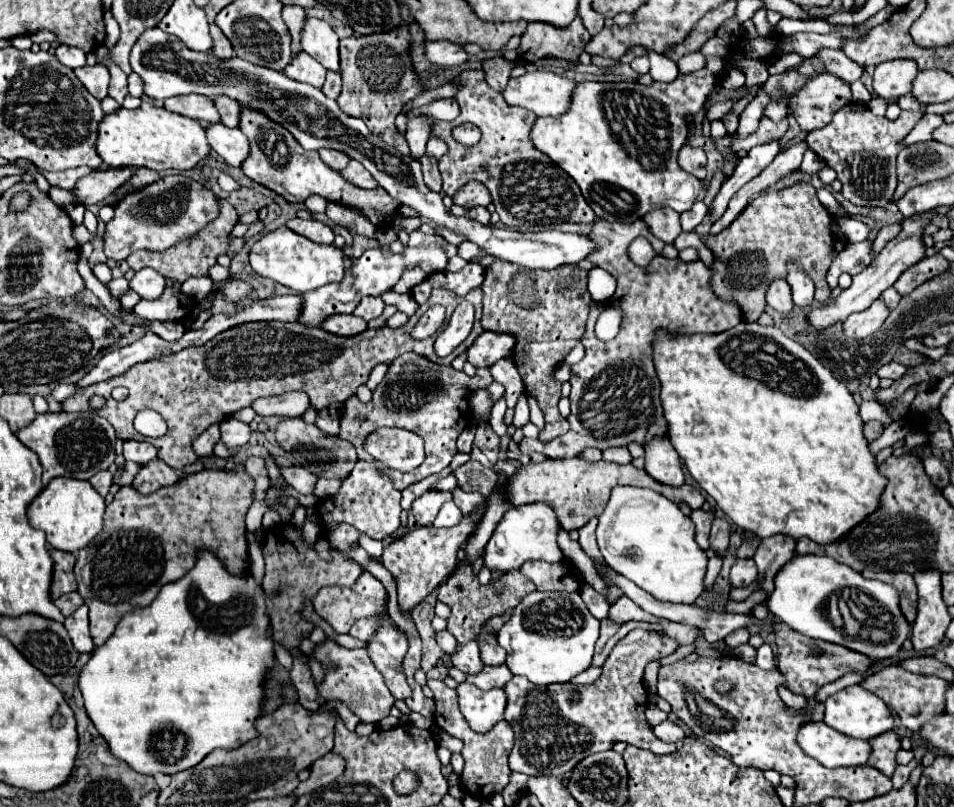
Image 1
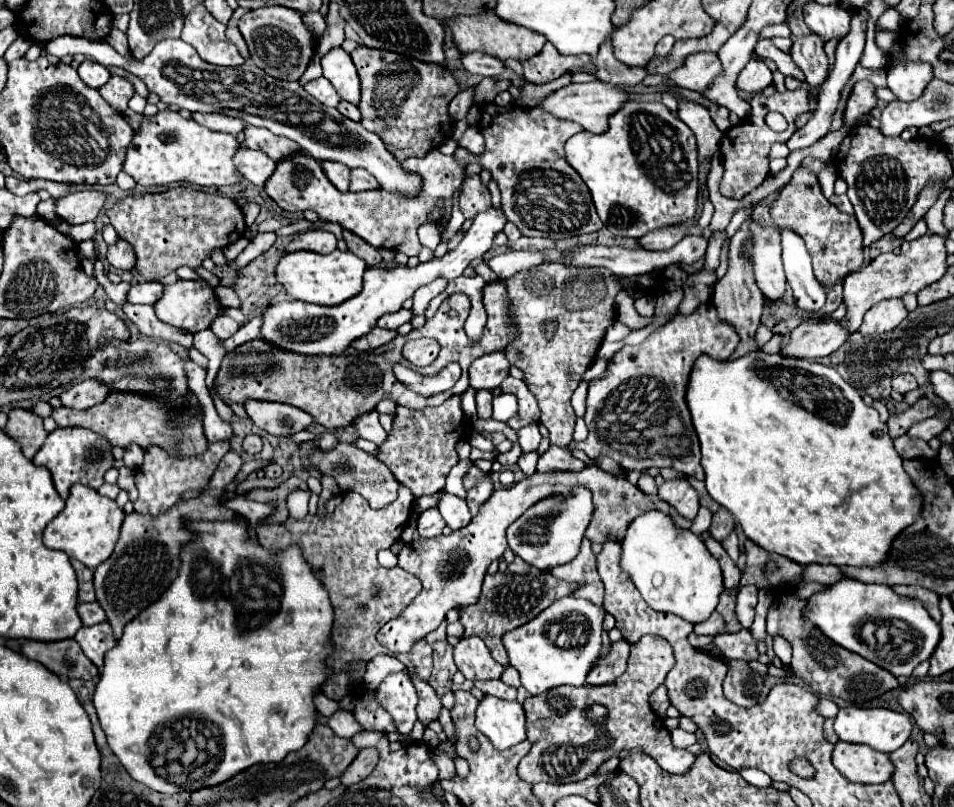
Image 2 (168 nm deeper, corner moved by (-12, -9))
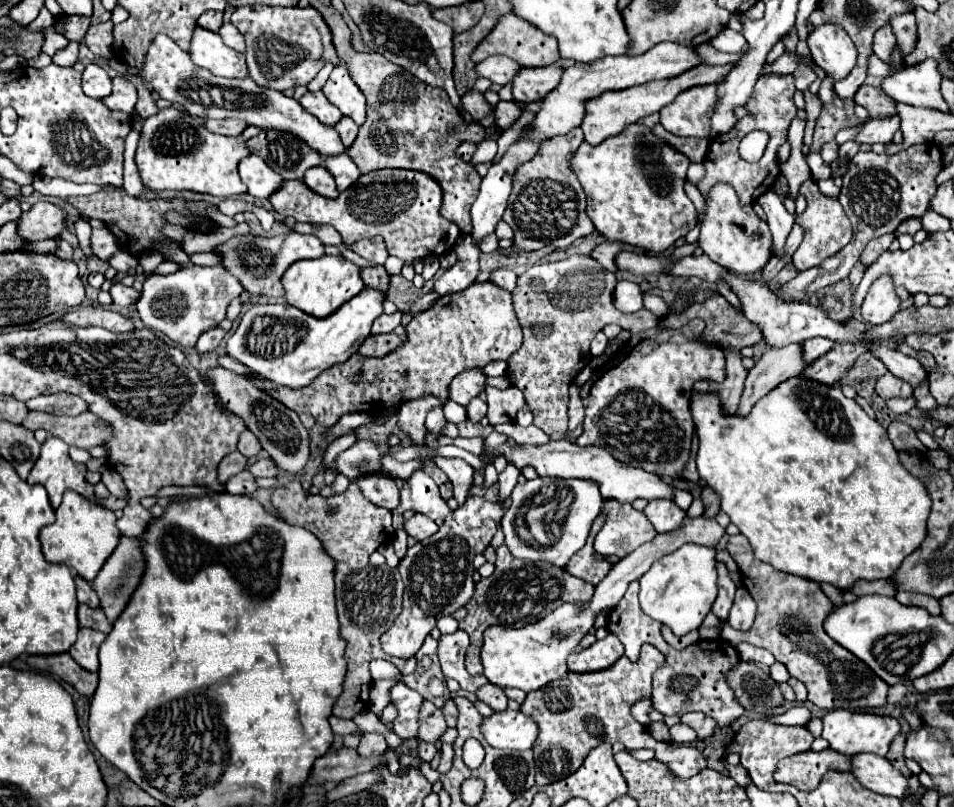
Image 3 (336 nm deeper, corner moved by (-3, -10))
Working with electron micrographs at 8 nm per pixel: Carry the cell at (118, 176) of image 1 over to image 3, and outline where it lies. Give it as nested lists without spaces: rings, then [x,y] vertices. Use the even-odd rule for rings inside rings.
[[[39,201],[31,207],[31,211],[19,217],[19,235],[25,239],[51,239],[61,235],[67,229],[67,213],[59,205]]]

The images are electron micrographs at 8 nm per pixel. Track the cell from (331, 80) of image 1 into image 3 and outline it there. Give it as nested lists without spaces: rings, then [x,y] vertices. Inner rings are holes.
[[[341,117],[339,125],[335,125],[335,129],[339,131],[339,137],[345,141],[345,147],[349,147],[355,141],[355,137],[357,137],[357,129],[359,127],[349,117]]]

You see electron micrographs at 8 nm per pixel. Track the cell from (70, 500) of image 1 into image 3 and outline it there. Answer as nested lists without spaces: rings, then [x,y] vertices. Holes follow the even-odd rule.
[[[67,491],[57,509],[57,521],[41,529],[39,541],[49,563],[65,563],[67,567],[73,567],[83,579],[93,581],[105,559],[117,547],[119,535],[121,533],[115,527],[115,513],[111,509],[99,505],[97,501],[79,497],[79,493]]]

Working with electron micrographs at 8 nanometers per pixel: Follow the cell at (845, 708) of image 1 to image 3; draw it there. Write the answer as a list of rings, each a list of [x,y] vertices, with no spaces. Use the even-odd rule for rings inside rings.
[[[833,709],[823,717],[823,739],[829,741],[831,749],[851,757],[861,751],[869,751],[885,757],[891,741],[901,733],[901,725],[893,717],[871,715],[871,713],[851,713],[847,709]]]

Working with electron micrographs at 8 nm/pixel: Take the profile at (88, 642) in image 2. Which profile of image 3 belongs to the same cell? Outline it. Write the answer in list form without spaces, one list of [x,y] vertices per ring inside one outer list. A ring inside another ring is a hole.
[[[79,629],[79,637],[73,643],[73,647],[69,649],[71,657],[87,671],[97,671],[99,661],[97,661],[97,651],[99,645],[103,643],[107,635],[95,631],[95,629]]]

